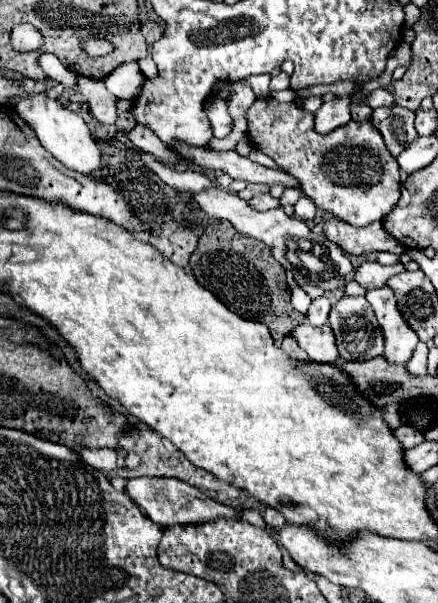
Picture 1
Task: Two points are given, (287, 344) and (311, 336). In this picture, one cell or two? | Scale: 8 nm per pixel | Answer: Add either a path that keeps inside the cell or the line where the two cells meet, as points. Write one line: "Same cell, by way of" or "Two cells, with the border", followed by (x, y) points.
Two cells, with the border (291, 334), (291, 337), (294, 337), (294, 339), (298, 342), (300, 349), (303, 349), (305, 351), (305, 354), (309, 357), (310, 361)

